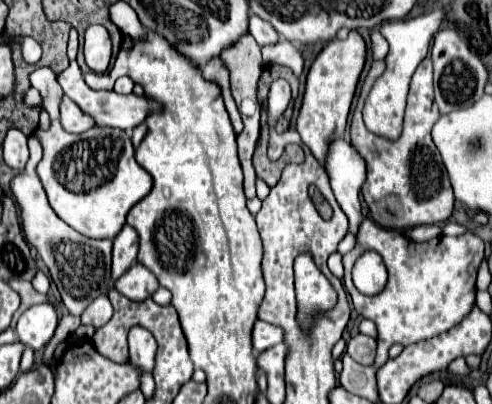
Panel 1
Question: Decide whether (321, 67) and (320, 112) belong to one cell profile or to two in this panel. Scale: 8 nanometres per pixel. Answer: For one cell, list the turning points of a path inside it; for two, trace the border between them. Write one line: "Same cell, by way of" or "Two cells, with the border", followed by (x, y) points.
Same cell, by way of (311, 90)

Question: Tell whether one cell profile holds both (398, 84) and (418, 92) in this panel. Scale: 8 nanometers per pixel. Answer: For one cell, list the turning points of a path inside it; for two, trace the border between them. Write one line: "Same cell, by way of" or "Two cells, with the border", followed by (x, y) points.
Two cells, with the border (387, 139), (397, 140), (401, 136), (406, 112), (406, 100), (408, 100), (413, 73), (423, 62), (423, 59), (429, 56)

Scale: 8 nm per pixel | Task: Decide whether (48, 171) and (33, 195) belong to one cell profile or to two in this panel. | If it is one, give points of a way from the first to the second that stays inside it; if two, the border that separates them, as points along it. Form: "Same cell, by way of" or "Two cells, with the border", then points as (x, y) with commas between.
Two cells, with the border (34, 134), (40, 140), (42, 147), (42, 159), (37, 165), (36, 170), (53, 211), (67, 225), (73, 227), (81, 235), (91, 239), (100, 239)

